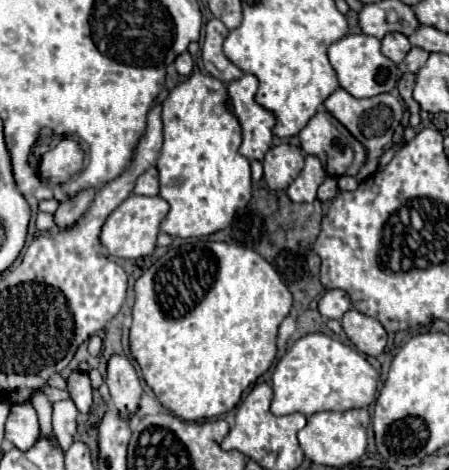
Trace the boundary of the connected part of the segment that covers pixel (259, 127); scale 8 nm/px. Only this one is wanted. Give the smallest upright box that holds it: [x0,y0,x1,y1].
[227,74,275,160]

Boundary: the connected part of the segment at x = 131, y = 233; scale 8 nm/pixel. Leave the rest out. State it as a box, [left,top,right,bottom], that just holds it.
[101,194,169,258]

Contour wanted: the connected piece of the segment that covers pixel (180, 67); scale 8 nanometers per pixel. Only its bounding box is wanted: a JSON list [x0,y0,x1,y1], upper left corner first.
[175,52,193,76]

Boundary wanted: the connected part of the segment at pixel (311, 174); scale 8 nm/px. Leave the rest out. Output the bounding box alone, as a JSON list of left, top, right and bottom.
[287,156,327,202]

